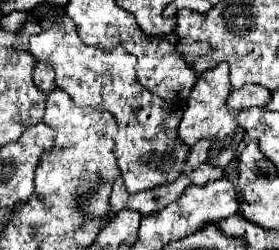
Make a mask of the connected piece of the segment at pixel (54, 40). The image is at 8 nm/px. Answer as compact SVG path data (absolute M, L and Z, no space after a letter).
M71 18L55 20L55 28L33 36L29 52L37 60L47 60L53 66L57 86L69 96L81 94L87 104L97 104L113 114L117 122L113 154L117 158L127 192L141 192L179 176L187 156L187 148L175 140L175 128L179 126L183 108L167 104L163 98L151 94L137 82L137 60L133 54L125 52L123 48L103 52L99 48L85 46L77 36Z

